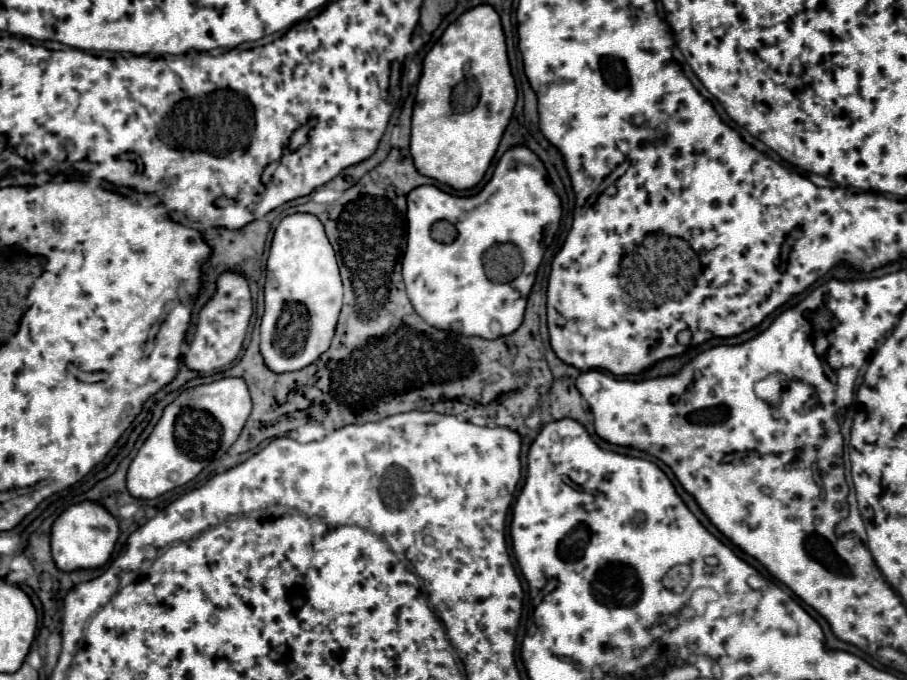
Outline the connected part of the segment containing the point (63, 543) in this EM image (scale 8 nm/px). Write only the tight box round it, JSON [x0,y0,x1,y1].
[51,501,119,571]

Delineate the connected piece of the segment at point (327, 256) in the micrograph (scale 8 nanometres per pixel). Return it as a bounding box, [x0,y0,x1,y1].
[261,213,343,371]

